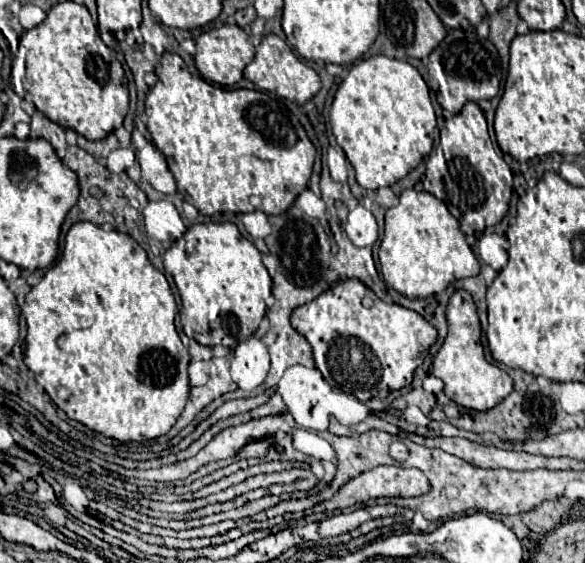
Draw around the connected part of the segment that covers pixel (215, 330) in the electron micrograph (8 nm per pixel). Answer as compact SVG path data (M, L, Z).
M197 223L197 225L191 225L191 227L185 231L185 235L183 235L181 239L177 239L177 241L165 251L165 255L163 255L163 265L165 265L165 271L173 275L175 285L177 285L177 289L179 289L181 303L183 303L183 305L181 305L181 327L183 327L183 331L185 331L187 337L191 337L191 339L195 339L195 341L199 341L201 345L207 345L207 347L225 345L225 347L229 347L229 349L235 349L241 341L247 341L247 339L257 331L257 327L259 327L259 323L261 323L261 319L263 319L263 315L265 315L265 309L267 309L265 299L271 295L271 277L269 277L269 273L267 273L267 269L265 269L265 265L263 265L263 261L261 261L261 253L257 251L257 247L255 247L249 239L245 239L245 237L239 233L239 229L237 229L235 223Z

